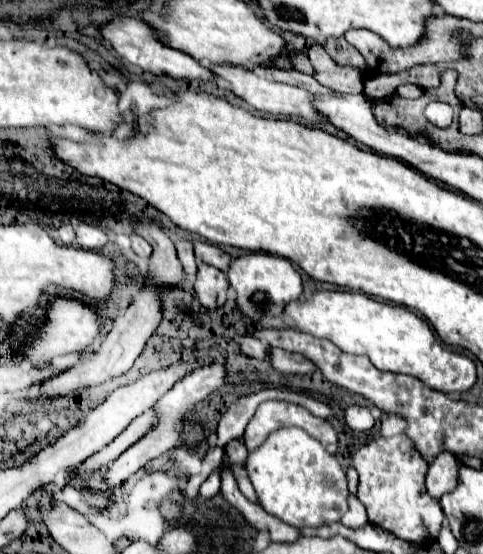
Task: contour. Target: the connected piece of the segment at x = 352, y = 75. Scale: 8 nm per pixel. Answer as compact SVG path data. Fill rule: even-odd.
M320 42L312 44L308 48L308 56L314 64L316 70L316 80L334 90L334 92L346 92L346 94L362 94L364 88L364 78L366 74L360 74L358 70L352 68L342 68L332 62L332 58L326 54L324 46Z

